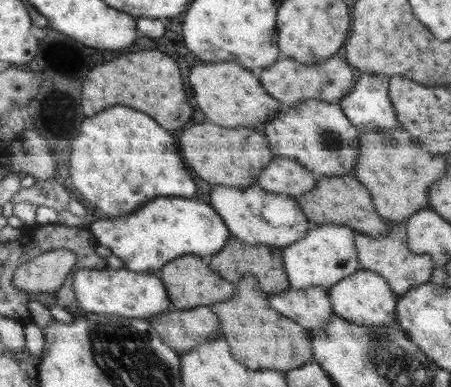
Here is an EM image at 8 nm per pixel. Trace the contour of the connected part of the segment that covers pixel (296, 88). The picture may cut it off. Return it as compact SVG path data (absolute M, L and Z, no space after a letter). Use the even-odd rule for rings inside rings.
M338 54L316 65L304 65L295 59L281 56L276 63L262 70L260 81L264 89L279 100L283 107L294 107L306 99L321 99L339 104L351 92L355 83L354 70Z

